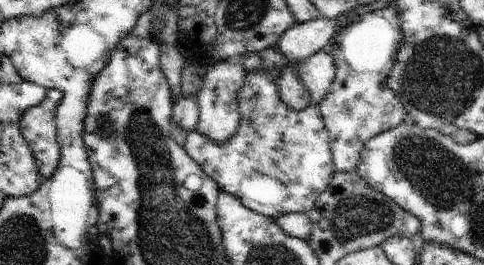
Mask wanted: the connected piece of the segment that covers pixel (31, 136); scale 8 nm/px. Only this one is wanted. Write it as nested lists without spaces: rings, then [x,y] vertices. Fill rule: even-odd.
[[[48,88],[48,94],[42,104],[26,110],[20,120],[22,136],[28,142],[40,178],[44,180],[48,180],[58,168],[60,143],[57,139],[56,117],[63,96],[64,93],[60,89]]]

